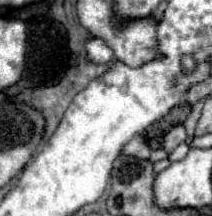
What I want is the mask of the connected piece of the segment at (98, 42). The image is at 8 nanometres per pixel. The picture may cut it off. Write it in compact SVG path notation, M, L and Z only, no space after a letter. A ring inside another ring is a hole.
M88 37L84 47L86 47L86 57L92 63L110 63L114 57L114 51L104 43L104 39Z

